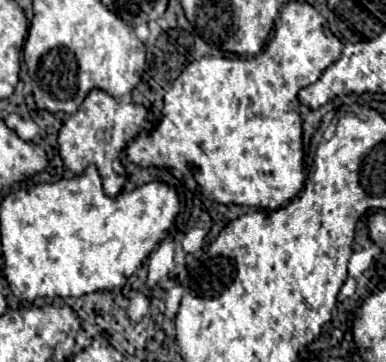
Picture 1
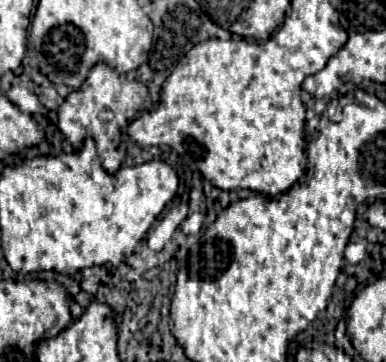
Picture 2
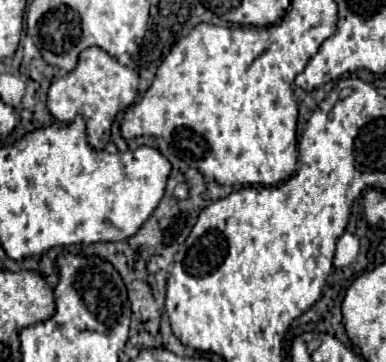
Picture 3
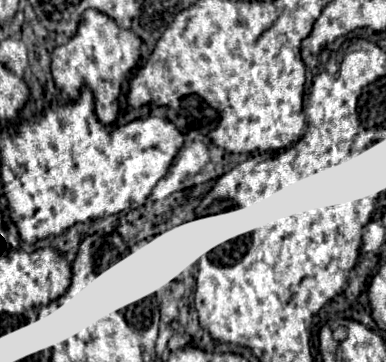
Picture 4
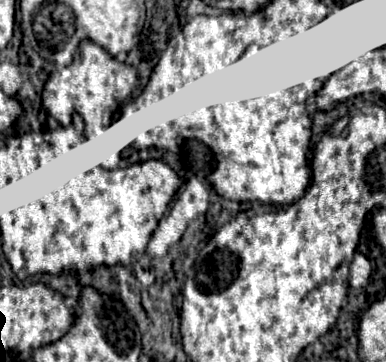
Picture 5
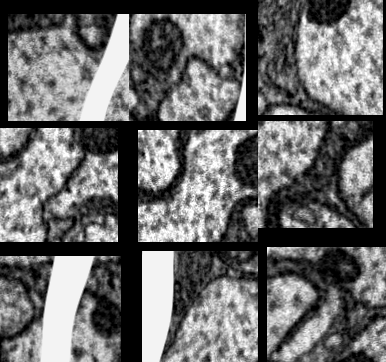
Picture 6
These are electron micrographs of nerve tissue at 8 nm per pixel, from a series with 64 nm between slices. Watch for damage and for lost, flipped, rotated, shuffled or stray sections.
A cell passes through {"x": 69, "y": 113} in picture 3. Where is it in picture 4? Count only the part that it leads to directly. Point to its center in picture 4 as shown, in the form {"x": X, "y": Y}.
{"x": 102, "y": 53}

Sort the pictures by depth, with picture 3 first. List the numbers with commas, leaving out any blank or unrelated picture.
3, 4, 5, 6, 2, 1

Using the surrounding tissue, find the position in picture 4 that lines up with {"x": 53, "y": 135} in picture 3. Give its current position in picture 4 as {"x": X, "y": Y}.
{"x": 59, "y": 105}

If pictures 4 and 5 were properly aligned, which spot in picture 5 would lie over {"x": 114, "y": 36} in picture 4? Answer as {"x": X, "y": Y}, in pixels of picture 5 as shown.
{"x": 109, "y": 65}

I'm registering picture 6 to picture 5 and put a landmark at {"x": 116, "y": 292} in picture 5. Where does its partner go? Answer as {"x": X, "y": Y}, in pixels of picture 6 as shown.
{"x": 107, "y": 281}

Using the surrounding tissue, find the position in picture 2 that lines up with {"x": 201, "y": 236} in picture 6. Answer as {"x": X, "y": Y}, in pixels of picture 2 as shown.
{"x": 323, "y": 234}

